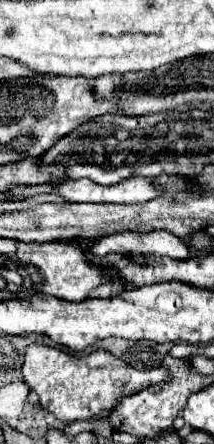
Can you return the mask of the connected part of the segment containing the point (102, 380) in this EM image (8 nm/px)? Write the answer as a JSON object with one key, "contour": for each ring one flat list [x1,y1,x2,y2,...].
{"contour":[[34,343,34,349,26,349,22,379,30,387,30,391,38,395,38,403,42,409,50,411,58,421,72,423,102,417,104,409,112,411,122,397,134,395,148,385,164,383,170,379,170,373,162,367,138,371,102,349,84,357,74,357,60,349]]}

